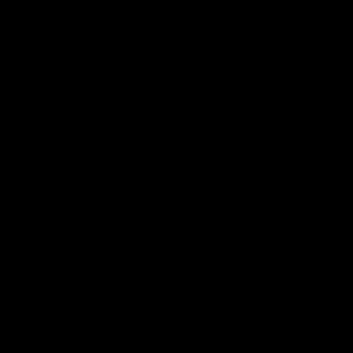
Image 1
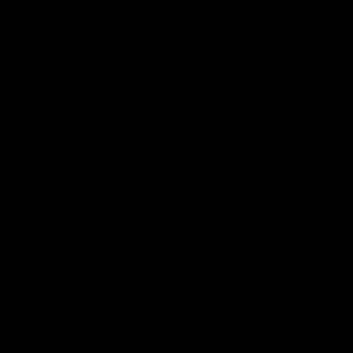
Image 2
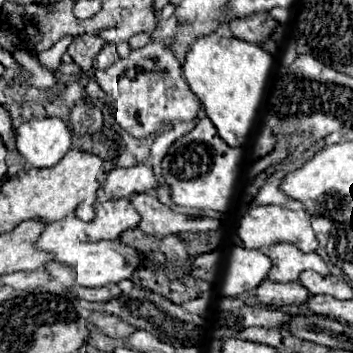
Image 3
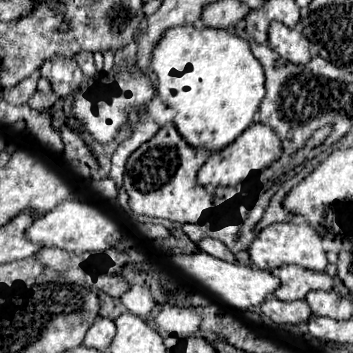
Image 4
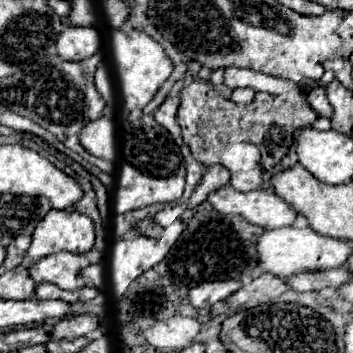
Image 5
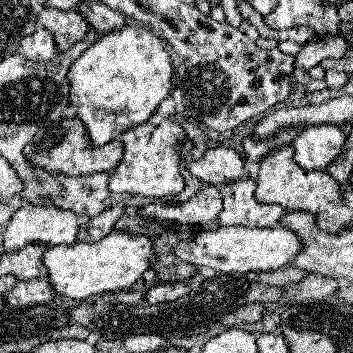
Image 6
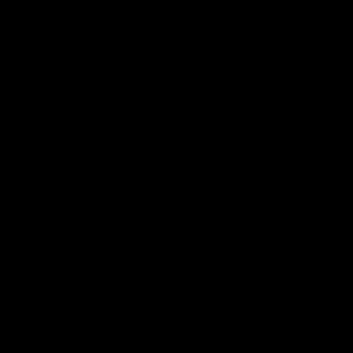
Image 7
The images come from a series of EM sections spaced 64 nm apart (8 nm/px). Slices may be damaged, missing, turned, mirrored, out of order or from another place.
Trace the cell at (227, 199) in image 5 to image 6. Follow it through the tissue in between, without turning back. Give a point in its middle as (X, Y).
(240, 208)

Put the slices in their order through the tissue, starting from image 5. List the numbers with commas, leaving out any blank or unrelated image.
5, 4, 3, 6

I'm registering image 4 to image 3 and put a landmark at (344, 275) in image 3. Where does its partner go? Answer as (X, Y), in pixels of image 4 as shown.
(352, 295)

